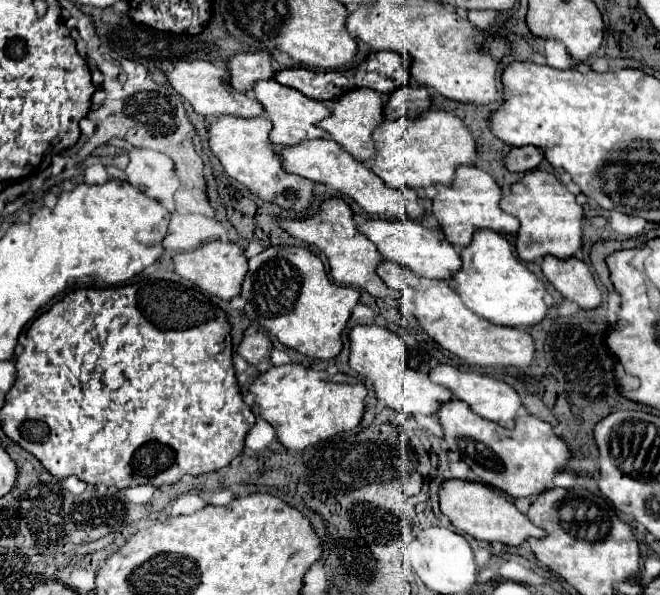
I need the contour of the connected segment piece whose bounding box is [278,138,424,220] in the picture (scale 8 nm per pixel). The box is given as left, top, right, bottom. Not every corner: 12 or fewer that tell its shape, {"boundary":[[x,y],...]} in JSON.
{"boundary":[[332,138],[278,150],[282,168],[370,216],[420,220],[414,190],[384,186]]}

